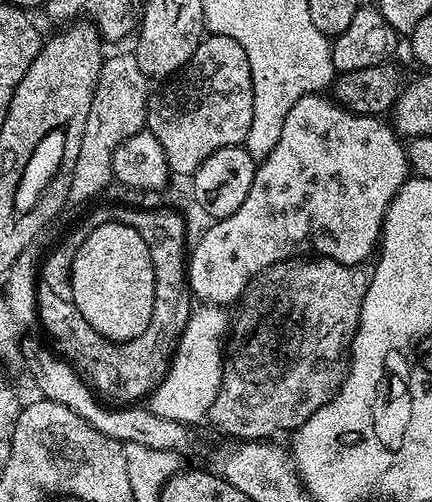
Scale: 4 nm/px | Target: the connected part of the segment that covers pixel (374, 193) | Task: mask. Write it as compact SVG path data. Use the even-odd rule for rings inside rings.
M324 93L308 94L303 96L287 112L287 120L283 120L283 136L279 136L279 144L271 148L271 152L265 158L260 159L257 171L255 172L255 184L251 184L251 192L247 192L247 200L243 200L239 212L235 212L226 218L218 218L212 223L213 227L202 236L197 242L197 247L192 247L187 258L189 268L189 288L190 291L202 303L228 307L228 302L233 302L249 286L252 278L257 278L261 273L272 271L278 264L288 263L298 256L320 256L330 258L344 266L359 266L368 263L368 258L374 257L381 241L381 232L385 228L385 213L391 204L391 200L399 192L403 183L409 181L411 177L411 167L409 165L409 155L407 146L399 137L396 130L384 117L371 114L354 114L351 110L346 110L340 102Z

